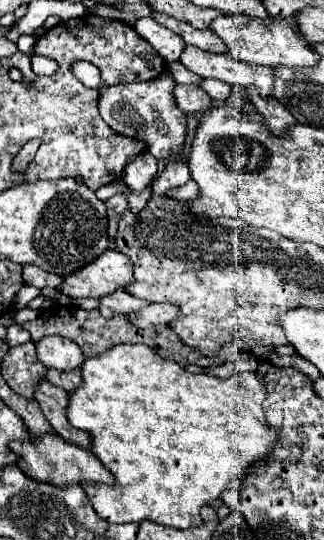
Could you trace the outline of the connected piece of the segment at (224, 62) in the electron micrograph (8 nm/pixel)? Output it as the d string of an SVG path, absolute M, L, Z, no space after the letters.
M186 46L180 62L196 72L202 78L216 78L222 82L230 82L232 86L256 86L264 98L272 96L274 70L268 66L248 66L248 62L240 62L230 54L212 54L202 52L200 48Z

